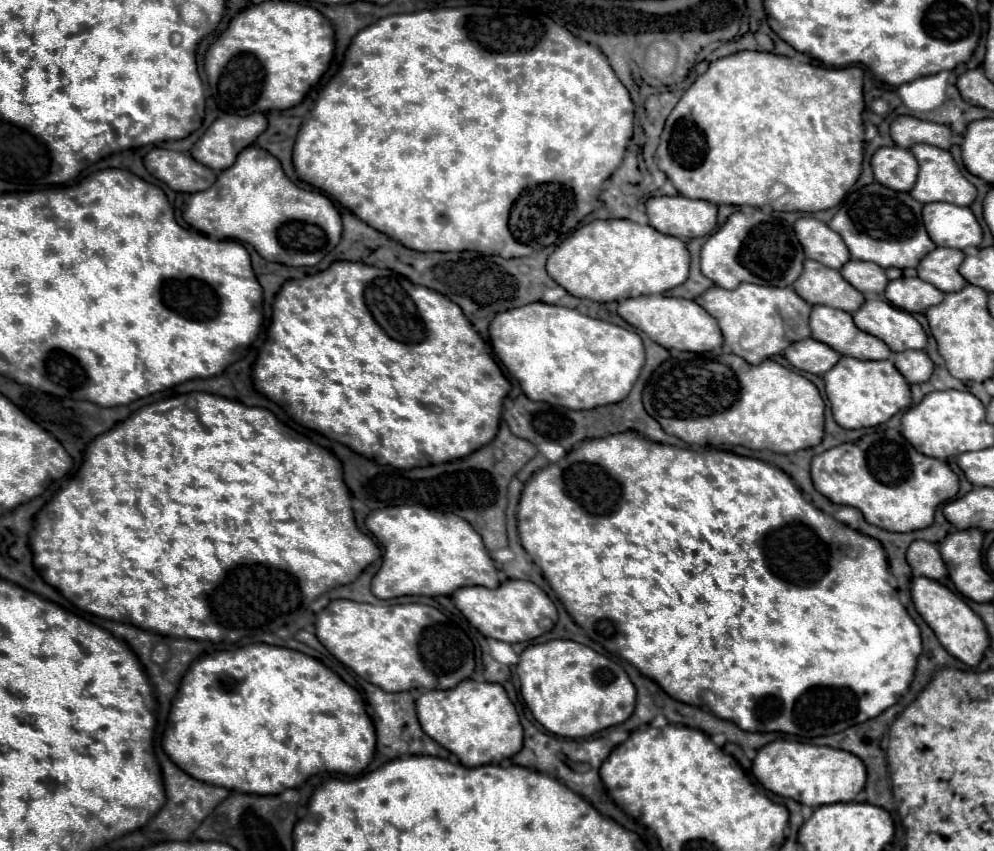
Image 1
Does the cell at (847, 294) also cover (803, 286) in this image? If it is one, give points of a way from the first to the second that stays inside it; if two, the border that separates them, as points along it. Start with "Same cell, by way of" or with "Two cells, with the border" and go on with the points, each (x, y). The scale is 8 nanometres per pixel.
Same cell, by way of (838, 299)

